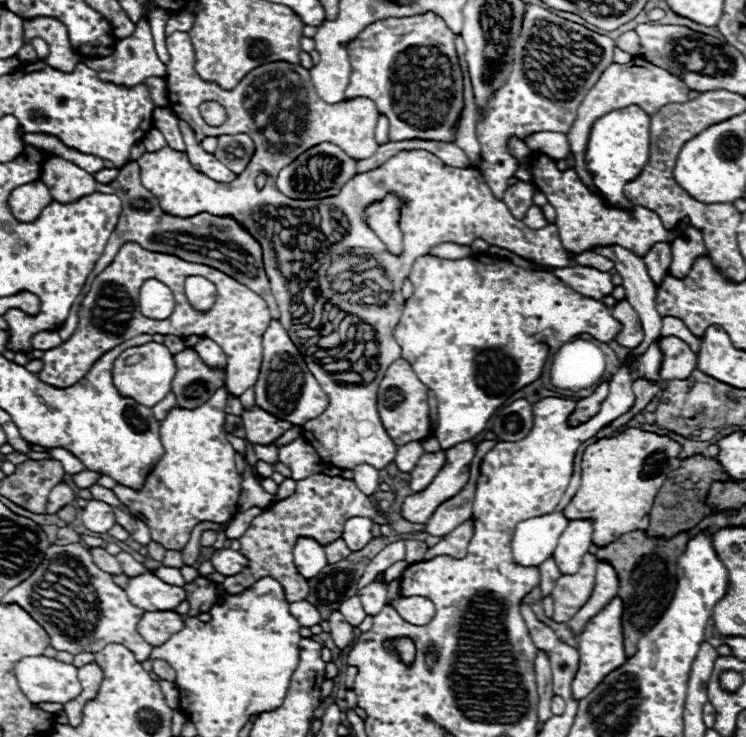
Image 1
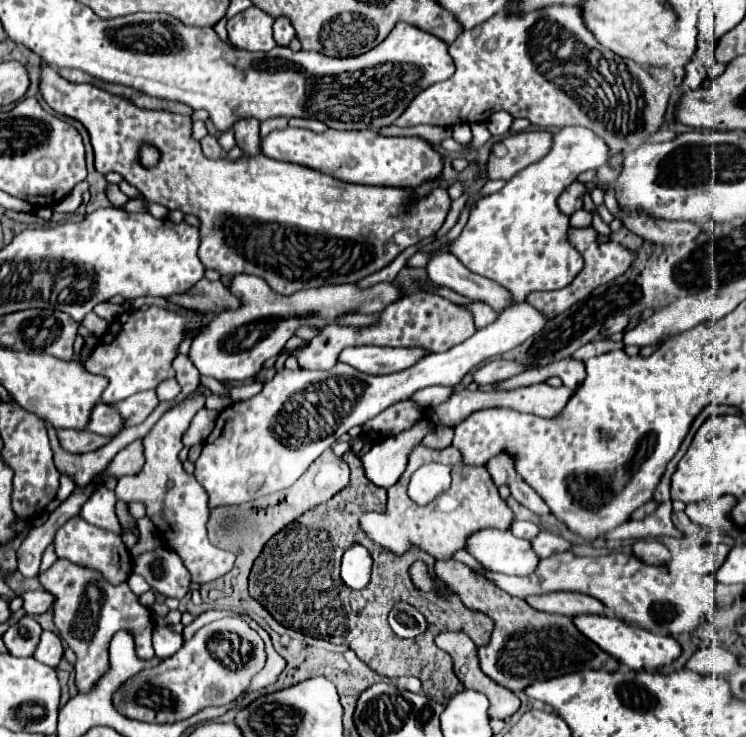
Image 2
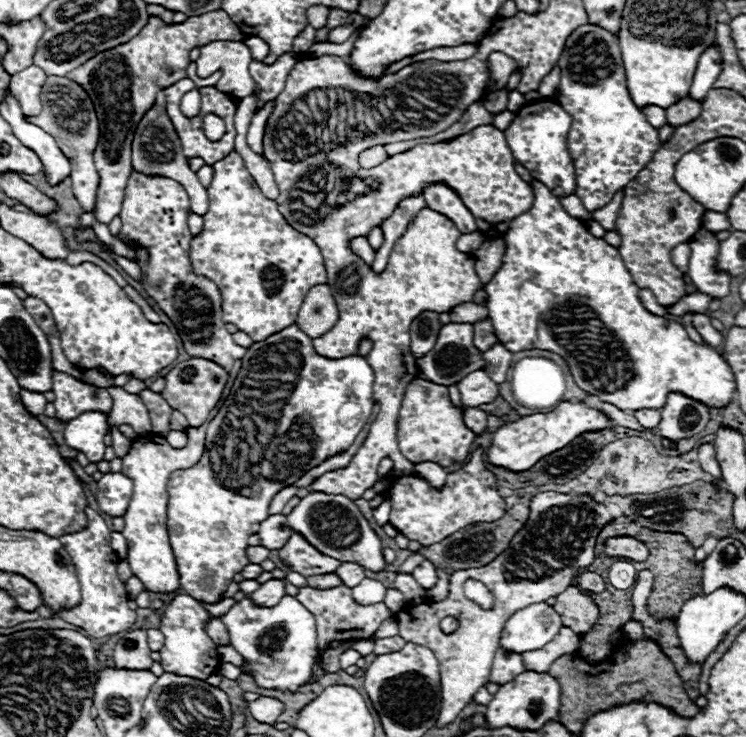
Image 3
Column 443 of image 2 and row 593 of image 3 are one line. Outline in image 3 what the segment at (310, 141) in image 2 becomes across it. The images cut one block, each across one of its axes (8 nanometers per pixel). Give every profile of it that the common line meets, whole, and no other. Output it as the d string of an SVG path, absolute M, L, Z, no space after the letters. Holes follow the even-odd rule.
M202 424L198 428L188 428L188 446L186 448L172 448L168 442L160 442L164 438L156 434L138 436L130 452L124 458L122 472L134 480L134 496L130 502L130 508L124 516L124 538L128 540L128 564L132 574L144 584L146 590L158 592L158 594L170 594L180 590L180 576L176 570L176 560L170 548L168 530L166 530L166 506L168 506L168 492L166 482L174 470L186 470L192 468L204 454L204 440L206 440L208 424Z

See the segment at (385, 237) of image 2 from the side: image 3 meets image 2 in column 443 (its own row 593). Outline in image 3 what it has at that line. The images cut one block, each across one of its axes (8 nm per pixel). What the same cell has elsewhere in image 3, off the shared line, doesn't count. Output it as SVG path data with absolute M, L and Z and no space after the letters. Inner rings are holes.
M290 326L282 332L276 332L274 336L262 340L262 342L256 342L248 348L246 356L242 358L242 368L234 380L234 386L232 386L232 392L230 396L224 400L222 408L218 410L216 418L210 422L208 426L208 434L214 436L214 442L212 444L220 444L224 446L224 456L218 456L216 450L206 450L202 460L194 466L194 468L186 468L186 470L178 470L170 476L168 480L168 534L170 534L170 544L172 544L172 550L174 550L174 556L176 564L178 564L178 572L180 572L180 586L186 594L190 594L192 598L200 600L200 602L206 602L206 604L216 604L222 594L224 594L224 586L228 582L232 582L232 578L242 572L244 566L250 564L248 556L246 556L246 548L248 548L248 538L252 534L258 534L258 528L260 528L260 522L266 520L268 514L268 506L274 498L276 492L280 492L282 488L286 486L292 486L298 478L302 478L310 468L322 464L324 460L348 450L352 446L352 442L356 440L356 436L360 434L360 430L368 424L368 416L372 414L372 408L374 408L374 398L372 398L372 386L374 386L374 372L370 368L370 364L366 362L364 356L348 356L348 358L340 358L340 360L326 360L324 356L318 356L312 348L312 340L308 336L304 336L304 332L298 330L298 326ZM254 402L274 402L274 408L268 408L268 404L264 404L264 410L262 408L254 408L252 404Z

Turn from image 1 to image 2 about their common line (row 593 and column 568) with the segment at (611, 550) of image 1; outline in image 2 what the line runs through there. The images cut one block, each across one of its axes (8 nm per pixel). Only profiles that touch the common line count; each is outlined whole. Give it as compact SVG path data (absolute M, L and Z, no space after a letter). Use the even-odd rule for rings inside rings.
M458 560L436 562L434 572L448 590L456 592L462 598L468 608L480 610L496 622L490 644L480 646L478 656L484 674L504 688L520 692L538 680L550 680L580 670L614 670L618 666L618 662L610 658L610 654L600 650L574 626L572 618L532 610L526 600L510 596L494 582L480 578L480 574L472 574L472 568Z

